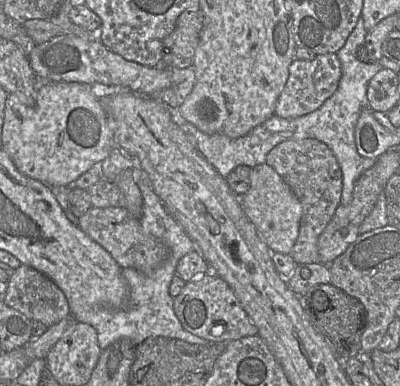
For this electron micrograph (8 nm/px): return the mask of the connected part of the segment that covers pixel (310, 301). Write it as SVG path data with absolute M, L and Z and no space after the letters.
M319 284L306 294L298 295L312 326L323 336L341 361L360 357L361 335L366 326L363 304L333 284Z

